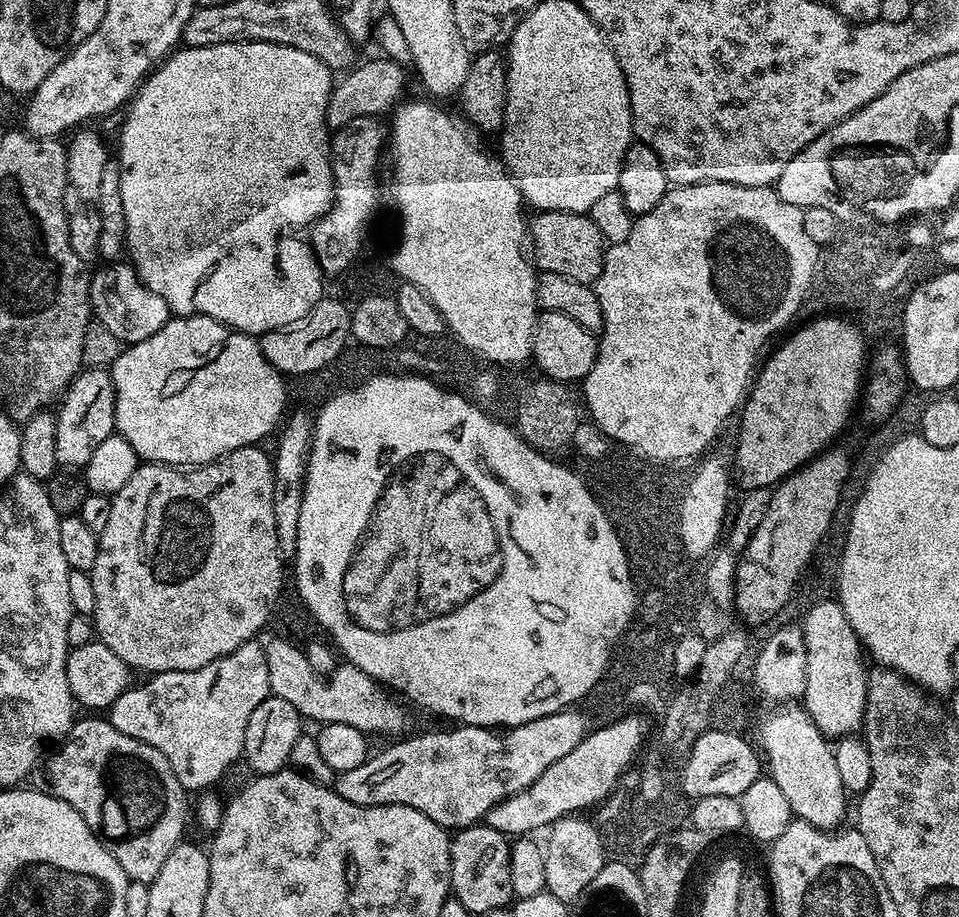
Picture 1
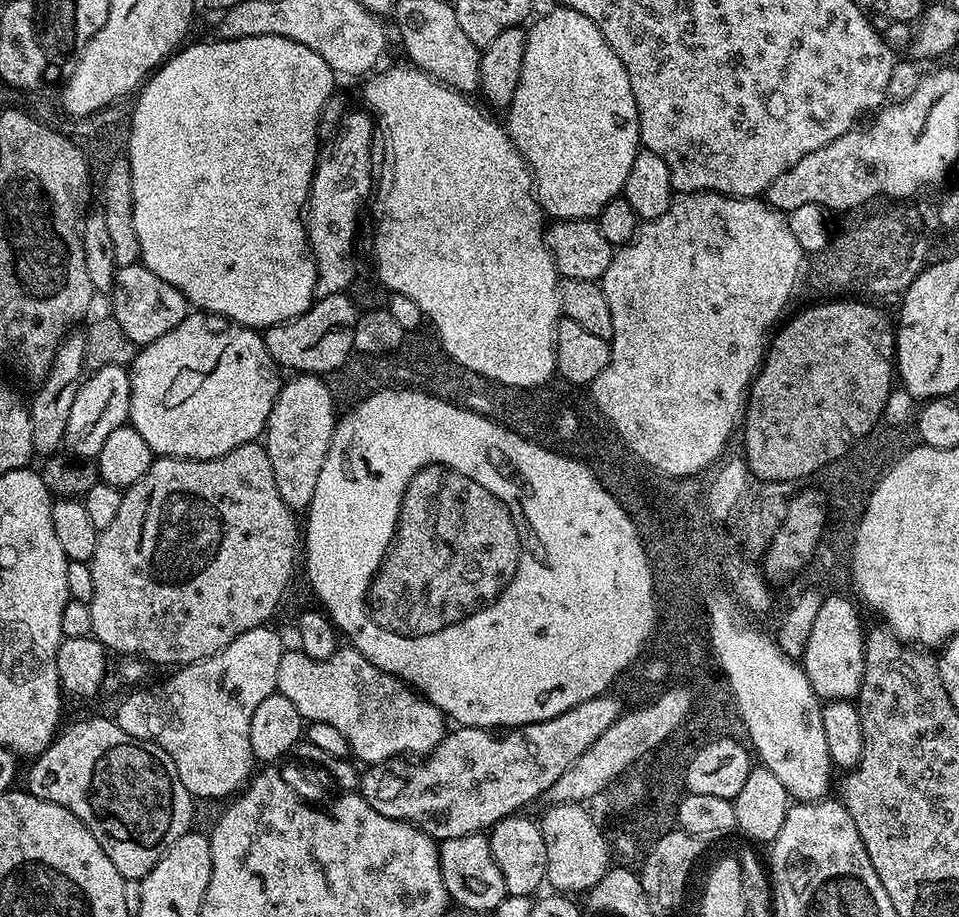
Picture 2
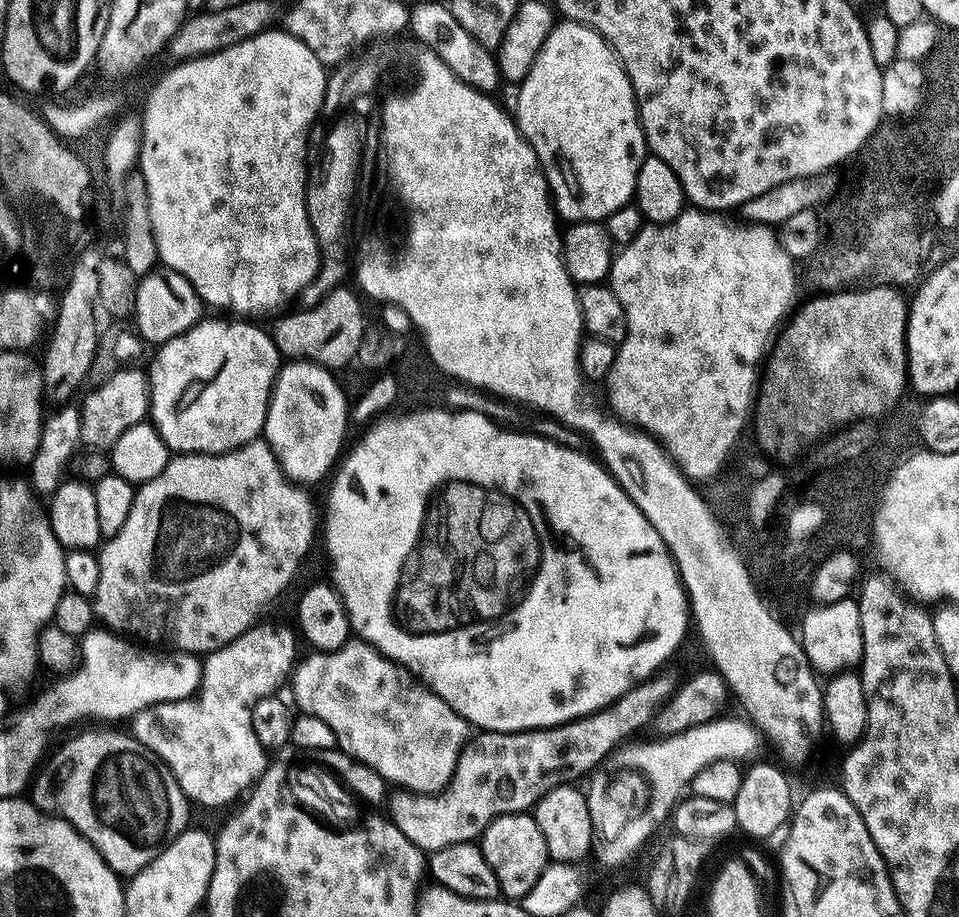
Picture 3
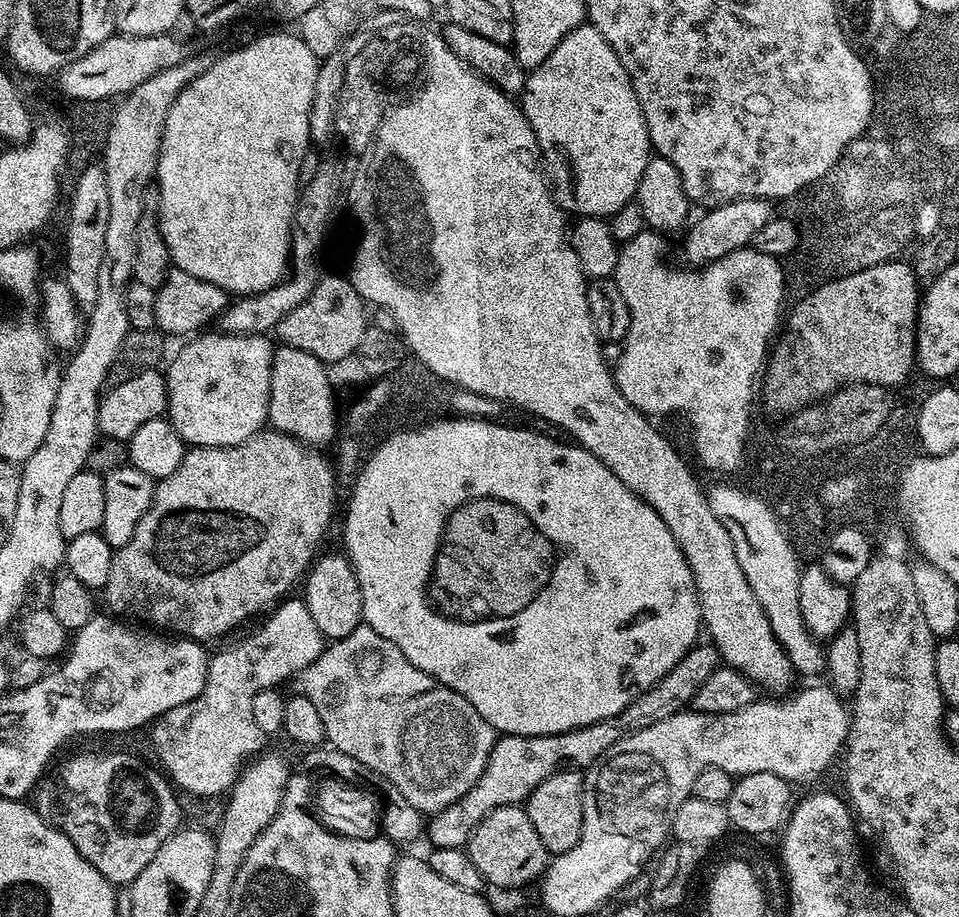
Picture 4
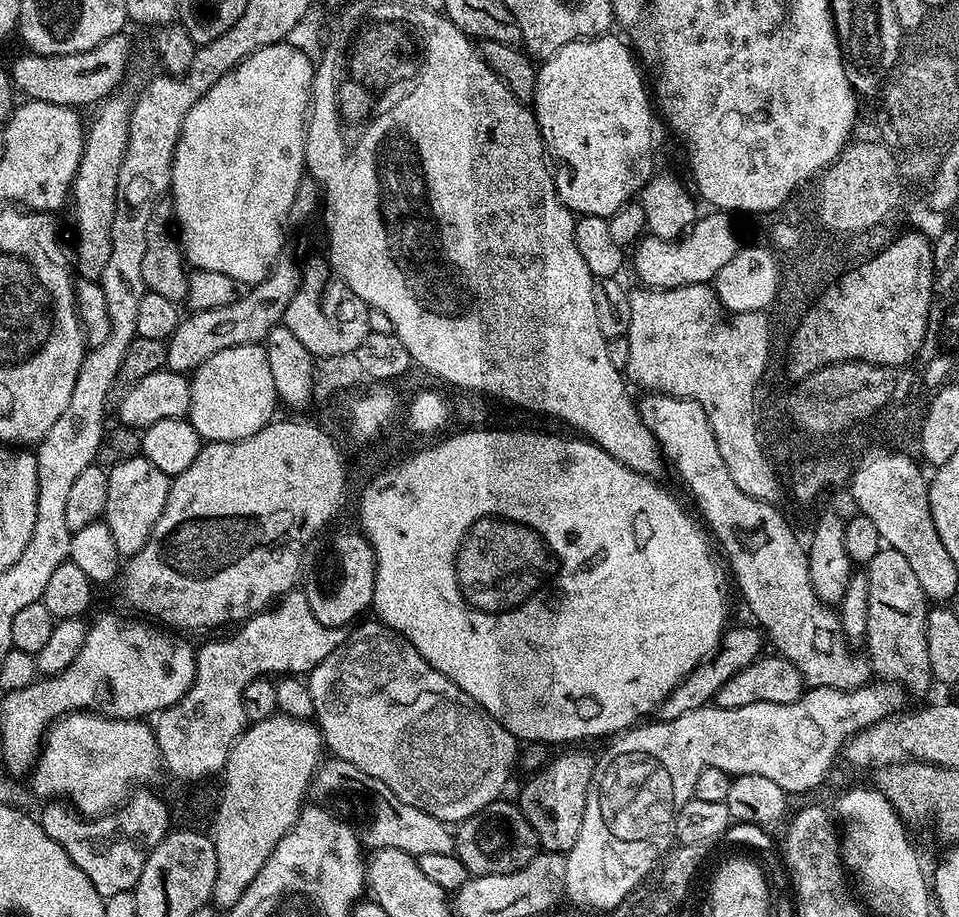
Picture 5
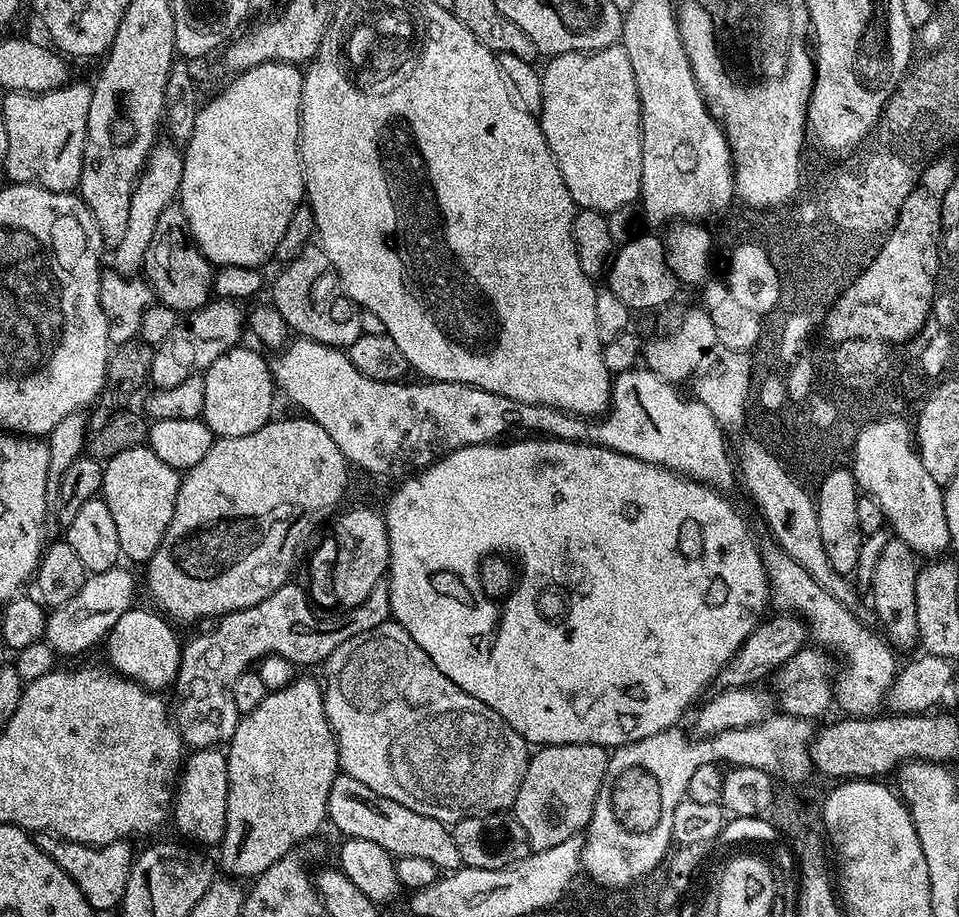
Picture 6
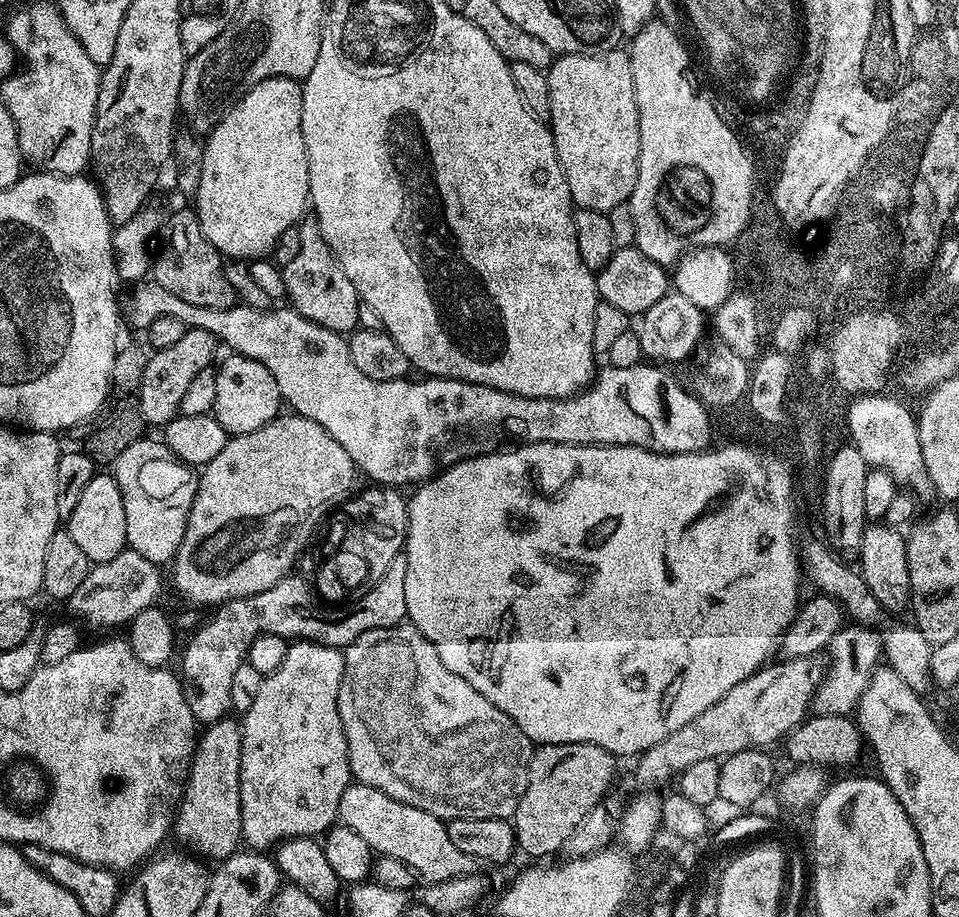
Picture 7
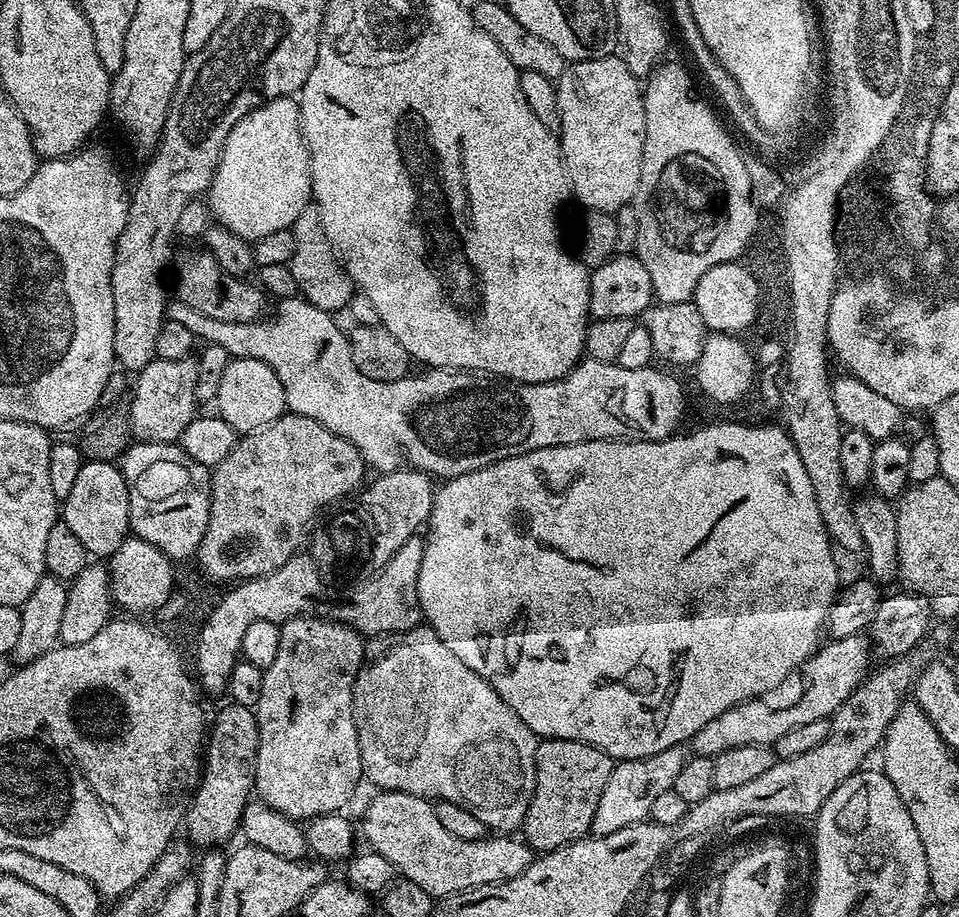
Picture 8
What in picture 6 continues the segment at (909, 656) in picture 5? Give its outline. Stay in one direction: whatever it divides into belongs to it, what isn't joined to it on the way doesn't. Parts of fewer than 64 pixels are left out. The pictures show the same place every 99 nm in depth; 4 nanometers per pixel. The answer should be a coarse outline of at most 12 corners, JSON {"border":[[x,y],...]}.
{"border":[[893,538],[870,595],[893,649],[916,648],[918,556]]}

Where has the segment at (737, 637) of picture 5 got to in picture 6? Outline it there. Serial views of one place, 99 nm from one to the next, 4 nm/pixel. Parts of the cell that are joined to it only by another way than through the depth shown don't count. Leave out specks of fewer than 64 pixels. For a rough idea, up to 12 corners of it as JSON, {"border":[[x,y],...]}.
{"border":[[795,614],[761,619],[712,681],[759,685],[809,639]]}

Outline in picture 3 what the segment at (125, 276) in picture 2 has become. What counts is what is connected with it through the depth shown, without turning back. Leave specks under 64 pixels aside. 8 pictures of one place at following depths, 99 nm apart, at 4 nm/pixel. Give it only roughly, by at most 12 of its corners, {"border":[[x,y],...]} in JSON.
{"border":[[182,274],[136,281],[135,331],[159,346],[193,328],[206,305]]}

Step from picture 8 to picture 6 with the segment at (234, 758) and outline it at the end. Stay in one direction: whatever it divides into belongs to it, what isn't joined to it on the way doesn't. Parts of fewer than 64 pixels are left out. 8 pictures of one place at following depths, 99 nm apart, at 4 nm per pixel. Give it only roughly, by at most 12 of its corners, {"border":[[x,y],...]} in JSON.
{"border":[[195,749],[177,783],[172,822],[189,841],[225,834],[227,755]]}

